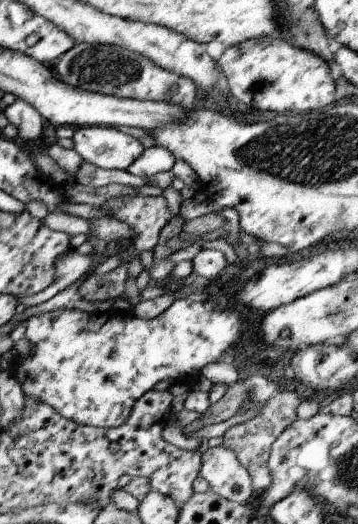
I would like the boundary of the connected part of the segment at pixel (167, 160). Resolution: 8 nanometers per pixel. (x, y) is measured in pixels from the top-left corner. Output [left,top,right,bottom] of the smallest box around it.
[127,146,175,178]

